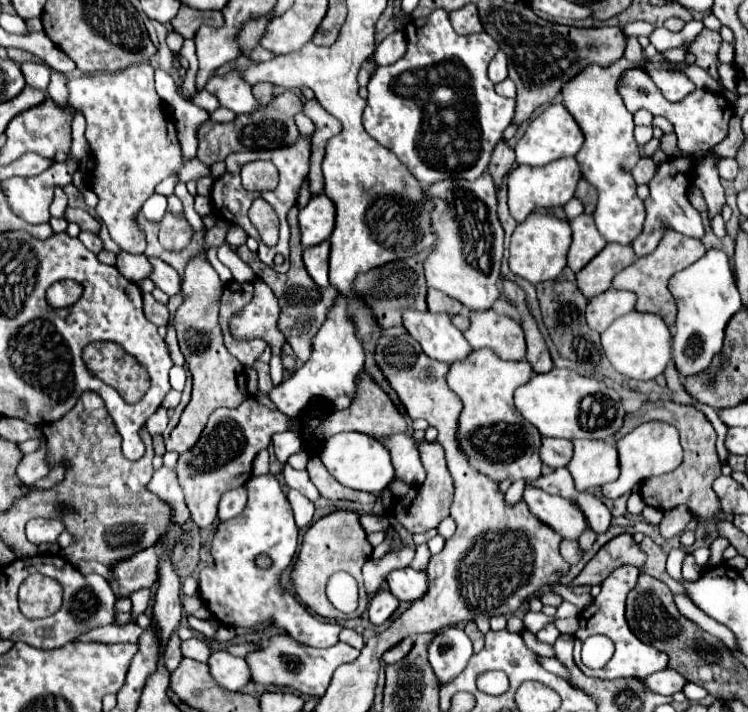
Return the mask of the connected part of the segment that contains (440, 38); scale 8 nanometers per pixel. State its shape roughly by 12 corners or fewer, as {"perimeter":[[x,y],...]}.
{"perimeter":[[435,9],[367,85],[365,131],[423,185],[479,179],[515,113],[499,43]]}

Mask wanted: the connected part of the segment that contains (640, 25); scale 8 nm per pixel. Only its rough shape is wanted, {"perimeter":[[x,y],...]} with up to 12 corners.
{"perimeter":[[645,21],[623,25],[625,35],[649,35],[655,27]]}

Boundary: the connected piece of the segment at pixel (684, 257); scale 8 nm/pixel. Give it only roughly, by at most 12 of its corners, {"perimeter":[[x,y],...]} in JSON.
{"perimeter":[[667,231],[653,253],[615,275],[613,287],[637,295],[637,311],[675,325],[667,289],[673,273],[693,265],[699,239]]}

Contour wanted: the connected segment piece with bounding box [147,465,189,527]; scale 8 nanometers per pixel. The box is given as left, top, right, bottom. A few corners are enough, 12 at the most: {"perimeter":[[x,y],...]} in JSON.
{"perimeter":[[165,465],[147,487],[175,509],[175,525],[185,527],[189,511],[175,469]]}

